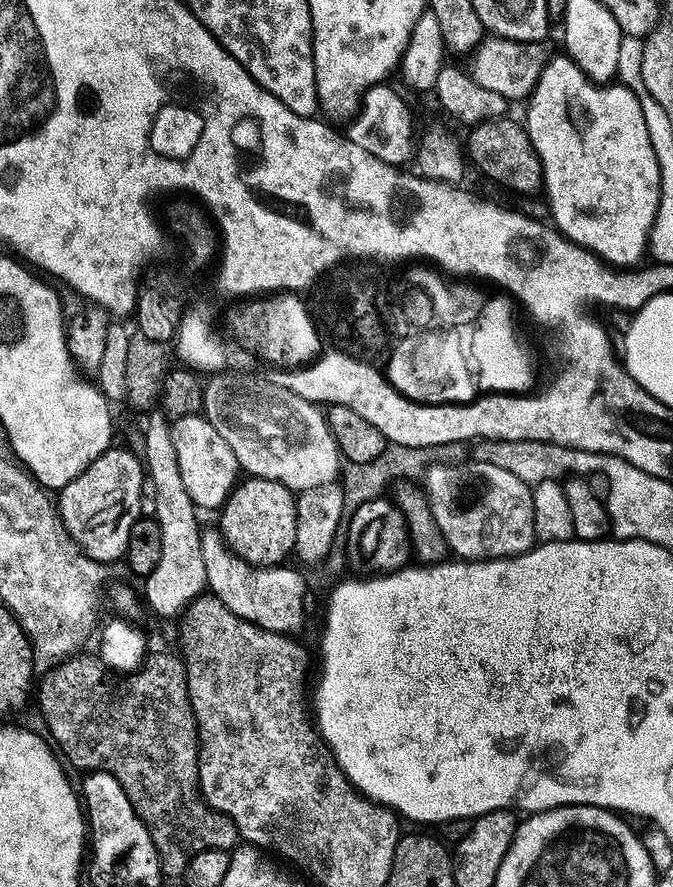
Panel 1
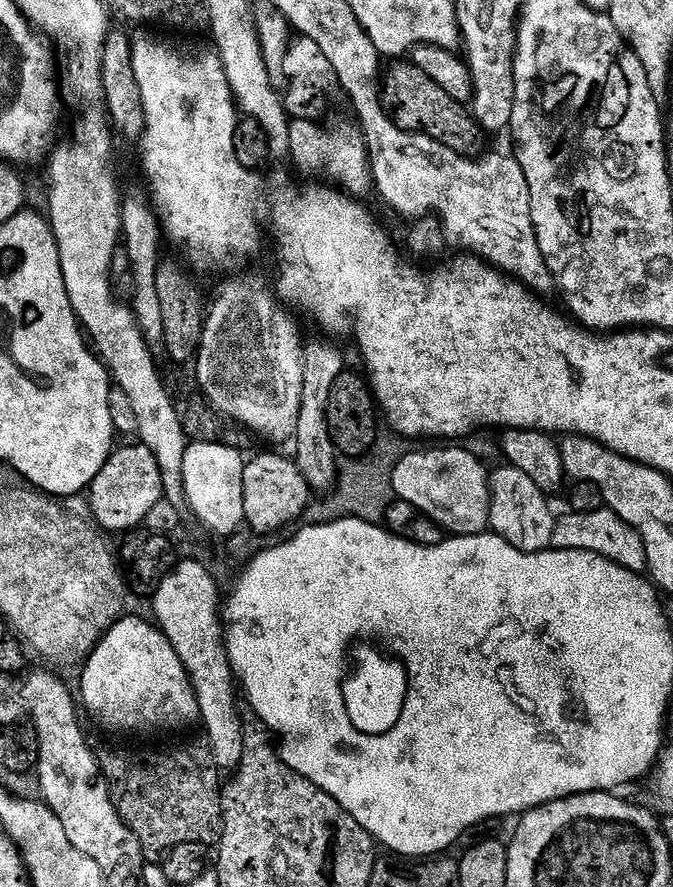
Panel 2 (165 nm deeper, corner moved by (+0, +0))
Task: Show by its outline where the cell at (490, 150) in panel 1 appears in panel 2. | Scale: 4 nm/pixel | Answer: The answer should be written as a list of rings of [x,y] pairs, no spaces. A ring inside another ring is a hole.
[[[396,58],[389,64],[392,65],[383,69],[379,81],[380,103],[388,117],[399,128],[424,132],[463,156],[475,157],[481,151],[480,139],[485,139],[486,133],[471,111],[461,101],[450,98],[450,94],[446,94],[446,90],[442,90],[442,86],[438,86],[438,82],[434,82],[434,78],[413,64],[411,59]]]

